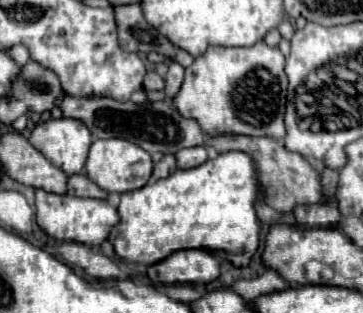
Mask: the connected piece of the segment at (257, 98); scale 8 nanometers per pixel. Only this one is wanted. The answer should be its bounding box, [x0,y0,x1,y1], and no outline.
[173,41,287,141]

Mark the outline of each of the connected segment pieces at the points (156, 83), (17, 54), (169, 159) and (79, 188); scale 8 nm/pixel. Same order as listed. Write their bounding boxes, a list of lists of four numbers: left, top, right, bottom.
[[143,71,165,91],[9,45,31,65],[153,155,177,179],[67,173,107,199]]

